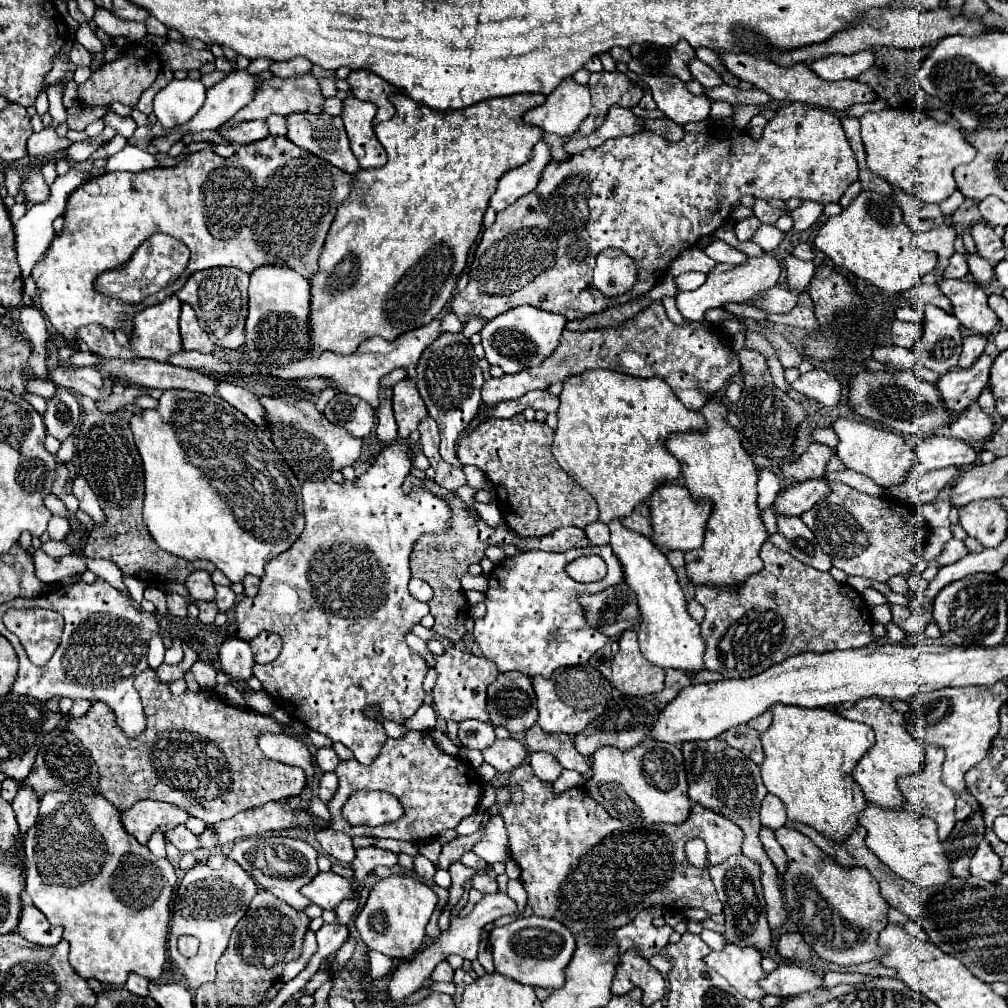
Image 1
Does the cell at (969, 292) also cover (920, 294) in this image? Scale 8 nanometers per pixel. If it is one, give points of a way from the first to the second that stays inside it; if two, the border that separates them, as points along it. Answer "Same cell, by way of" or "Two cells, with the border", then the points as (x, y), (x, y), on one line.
Two cells, with the border (932, 282), (935, 285), (937, 285), (939, 289), (941, 289), (941, 291), (950, 299), (953, 308), (952, 314)

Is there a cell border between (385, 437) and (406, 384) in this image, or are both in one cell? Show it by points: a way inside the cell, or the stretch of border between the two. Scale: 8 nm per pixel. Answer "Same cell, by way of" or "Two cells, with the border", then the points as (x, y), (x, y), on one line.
Two cells, with the border (392, 386), (392, 408), (395, 416), (395, 421), (398, 427), (398, 440)

